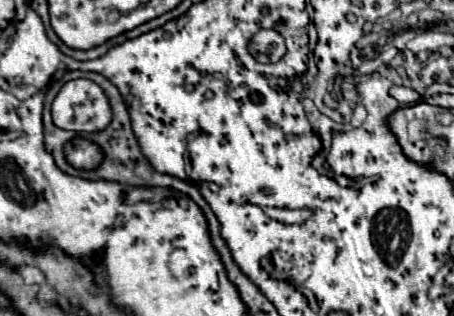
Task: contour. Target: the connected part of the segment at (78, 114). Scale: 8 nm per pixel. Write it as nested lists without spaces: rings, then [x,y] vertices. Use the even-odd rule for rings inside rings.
[[[92,80],[68,82],[52,104],[52,118],[58,128],[72,132],[96,132],[112,120],[110,104]]]

